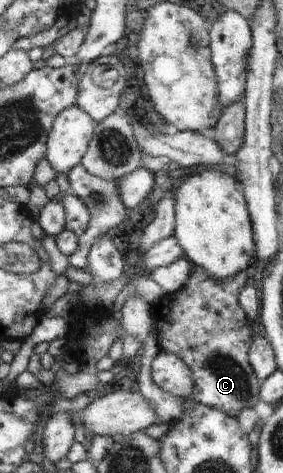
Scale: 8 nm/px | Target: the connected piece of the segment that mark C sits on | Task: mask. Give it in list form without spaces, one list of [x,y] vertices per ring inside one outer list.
[[[195,266],[192,267],[192,273],[188,275],[188,279],[184,281],[184,285],[178,291],[174,291],[168,296],[164,295],[150,305],[153,319],[151,327],[156,333],[156,345],[160,351],[178,355],[184,361],[184,365],[190,369],[190,377],[194,383],[192,399],[204,407],[218,409],[232,419],[238,418],[241,409],[253,408],[260,401],[260,397],[258,397],[260,382],[252,373],[248,363],[248,348],[254,338],[252,326],[250,326],[248,316],[242,313],[235,292],[236,287],[248,282],[249,272],[240,271],[224,281],[216,281],[216,279],[210,279],[200,267]]]

